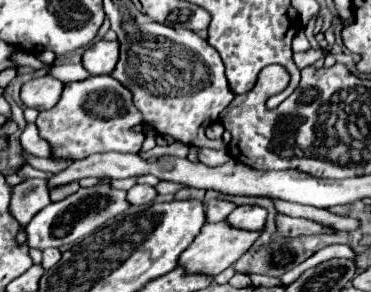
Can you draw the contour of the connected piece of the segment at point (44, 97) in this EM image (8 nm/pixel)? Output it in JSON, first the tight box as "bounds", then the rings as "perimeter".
{"bounds":[20,76,64,112],"perimeter":[[[42,76],[26,82],[22,86],[20,98],[28,108],[36,108],[38,112],[52,108],[58,102],[64,84],[52,76]]]}

